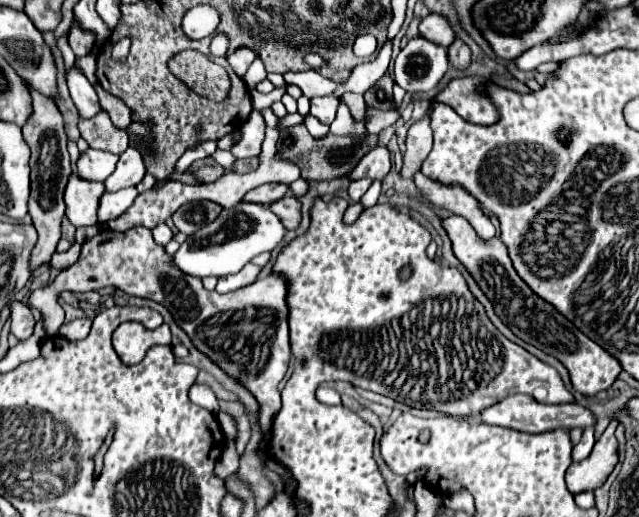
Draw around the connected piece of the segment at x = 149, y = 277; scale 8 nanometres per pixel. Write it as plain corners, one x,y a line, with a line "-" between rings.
131,227
131,229
123,231
123,233
103,229
95,237
91,237
89,241
85,241
81,245
81,255
79,255
77,263
63,269
49,287
41,287
41,289
31,291
29,305
33,309
39,309
47,335
56,335
65,318
65,312
57,300
61,291
81,291
83,293
83,291
95,291
95,289
101,289
101,287
109,287
109,285
125,291
127,295
145,297
145,299
151,299
151,301
157,301
157,303
165,305
171,311
171,315
175,317
177,325
191,337
193,345
199,351
203,351
205,355
209,355
229,375
237,377
257,397
259,407
261,407
262,434
261,445
258,445
257,453
262,454
267,446
265,435
267,429
269,429
269,423
277,415
277,411
281,409
281,395
279,395
277,385
285,377
287,367
289,367
289,357
291,357
291,351
289,351
289,325
287,325
287,317
289,317
289,307
287,307
289,281
283,275
273,273
273,275
269,275
265,279
257,279
251,287
243,287
243,289
221,295
217,291
207,291
199,277
187,275
181,269
177,269
171,263
171,255
165,251
165,247
155,243
149,229

